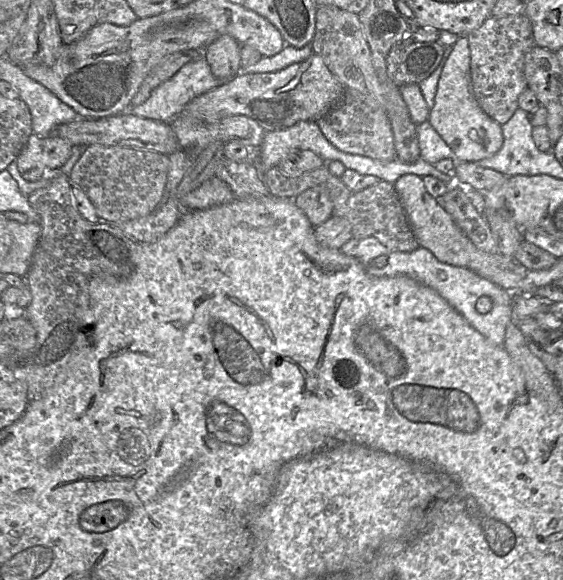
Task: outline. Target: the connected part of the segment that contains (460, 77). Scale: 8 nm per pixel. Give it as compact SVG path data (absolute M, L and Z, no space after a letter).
M466 36L454 43L441 72L434 106L429 110L428 121L451 148L456 161L476 162L496 154L503 145L501 125L489 117L477 103L470 72L470 48Z

